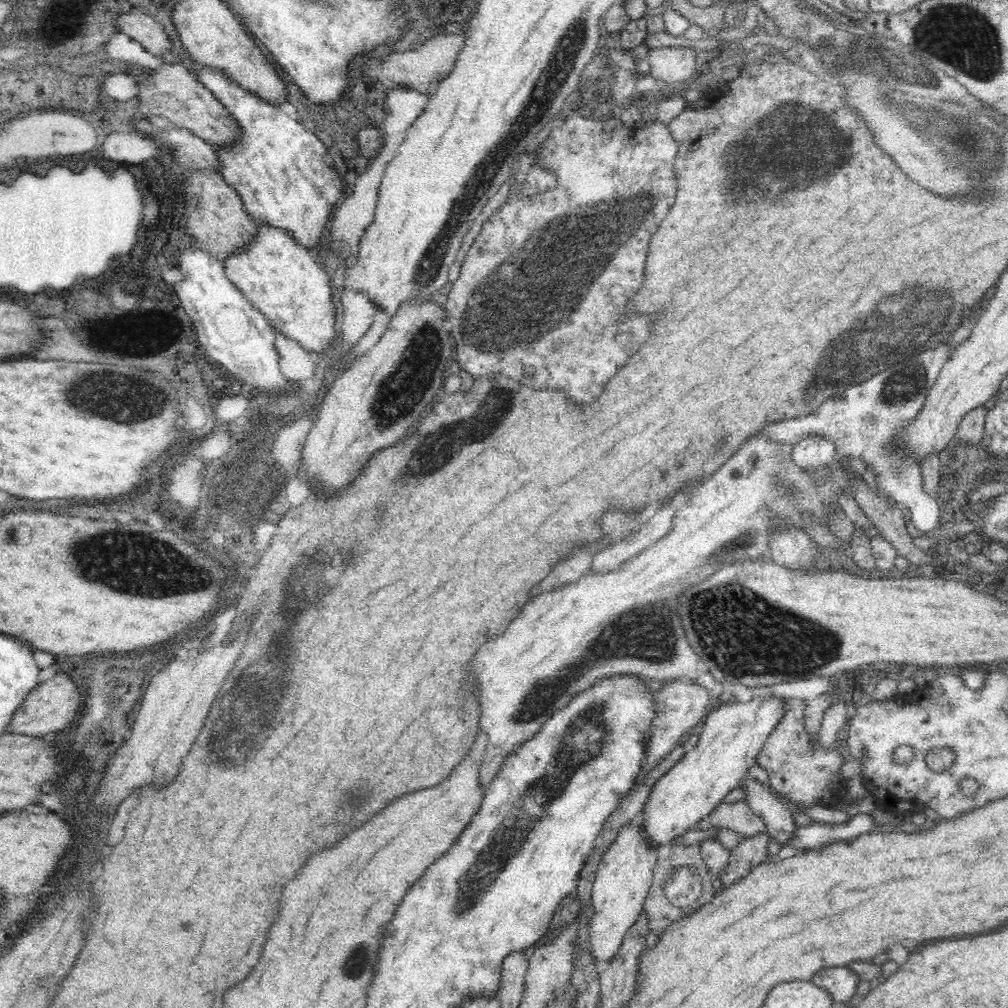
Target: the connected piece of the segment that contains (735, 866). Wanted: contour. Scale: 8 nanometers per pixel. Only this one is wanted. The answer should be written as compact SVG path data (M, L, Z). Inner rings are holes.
M766 832L747 838L743 837L738 846L731 850L728 866L719 877L720 890L744 878L755 866L766 862L768 837Z

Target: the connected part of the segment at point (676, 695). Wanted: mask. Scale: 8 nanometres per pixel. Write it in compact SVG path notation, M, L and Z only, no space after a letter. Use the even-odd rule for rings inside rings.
M670 680L655 695L656 716L651 724L648 744L644 748L644 756L641 771L637 774L635 782L646 778L646 774L656 768L658 762L664 759L670 752L674 751L677 745L686 739L692 729L702 721L706 707L712 702L709 688L691 680Z

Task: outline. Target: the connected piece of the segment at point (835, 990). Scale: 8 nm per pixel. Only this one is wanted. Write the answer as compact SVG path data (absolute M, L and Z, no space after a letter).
M837 966L821 968L812 975L810 981L818 987L828 990L834 1002L844 1003L856 994L861 980L860 976L850 967Z

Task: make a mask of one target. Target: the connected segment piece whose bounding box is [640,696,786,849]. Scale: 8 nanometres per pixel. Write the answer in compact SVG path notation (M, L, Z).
M760 696L750 700L748 703L732 702L727 704L722 702L718 710L708 714L706 722L699 736L699 742L691 752L682 757L666 774L663 774L652 787L644 805L641 832L647 840L649 846L659 849L660 847L669 848L675 838L682 836L688 830L698 826L701 819L706 818L721 803L724 796L733 788L748 777L748 770L754 765L764 748L767 738L770 736L778 721L786 714L786 700L778 697Z

